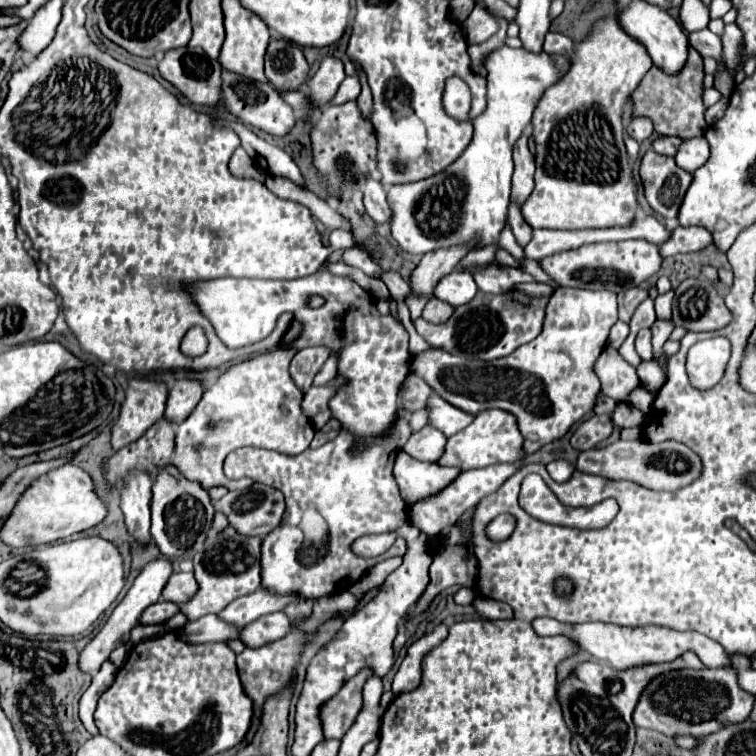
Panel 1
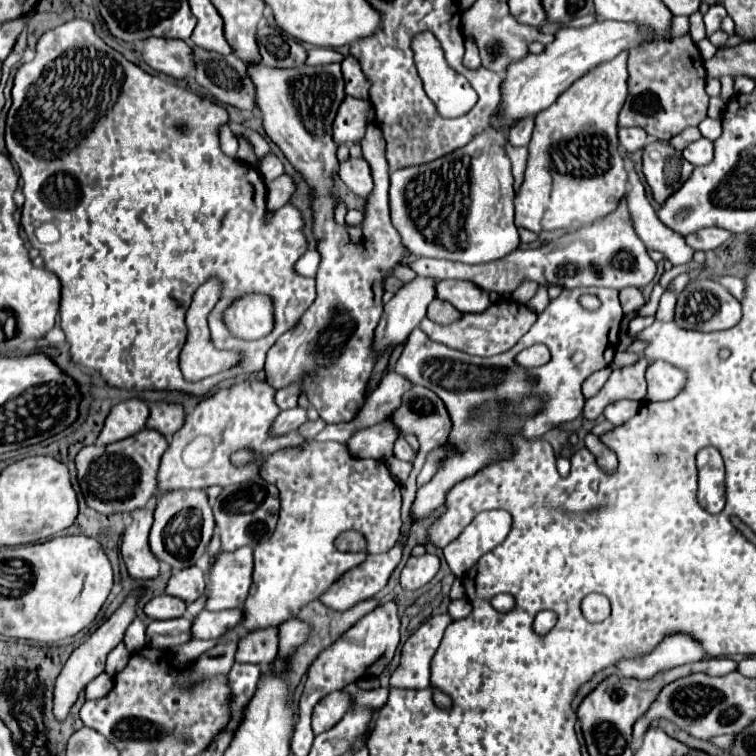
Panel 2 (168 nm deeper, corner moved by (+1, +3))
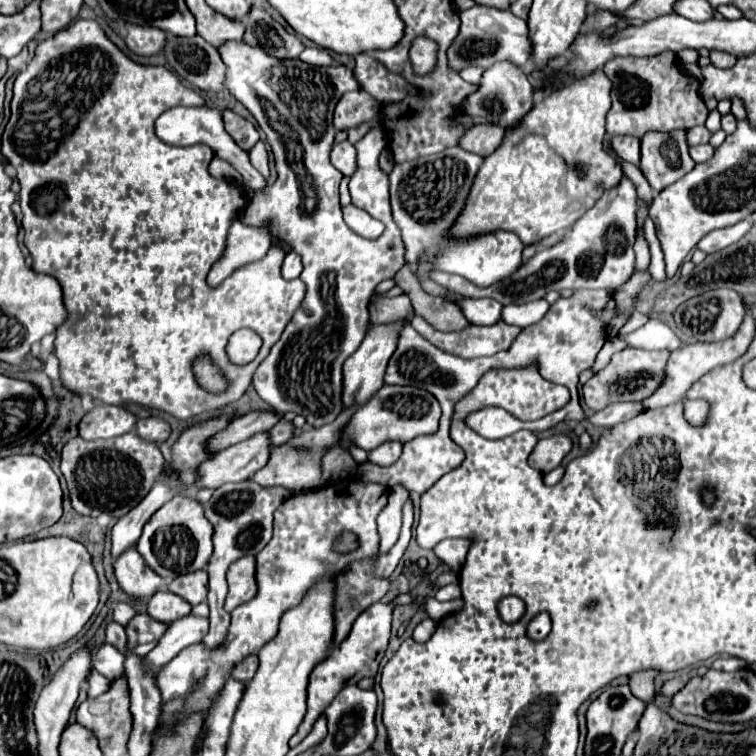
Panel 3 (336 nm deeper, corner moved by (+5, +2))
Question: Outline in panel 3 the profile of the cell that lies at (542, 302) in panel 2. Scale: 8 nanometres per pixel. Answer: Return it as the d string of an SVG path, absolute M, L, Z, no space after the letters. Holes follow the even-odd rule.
M535 300L535 302L521 305L510 304L503 307L502 319L509 325L527 328L527 326L539 322L547 310L549 310L547 300Z

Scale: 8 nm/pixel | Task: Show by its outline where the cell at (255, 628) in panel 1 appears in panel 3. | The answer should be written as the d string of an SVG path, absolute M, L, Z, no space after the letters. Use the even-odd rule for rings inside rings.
M253 654L253 658L247 658L247 660L243 660L243 662L239 662L239 666L235 666L235 670L233 670L233 678L235 680L239 680L239 682L243 682L243 684L247 684L253 676L255 676L255 670L257 670L257 656Z

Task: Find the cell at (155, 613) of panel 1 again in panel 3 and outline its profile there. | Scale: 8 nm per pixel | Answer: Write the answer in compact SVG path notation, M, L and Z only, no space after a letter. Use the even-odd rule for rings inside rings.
M159 592L155 594L147 604L147 614L159 622L171 624L191 612L189 602L185 602L181 596L173 592Z

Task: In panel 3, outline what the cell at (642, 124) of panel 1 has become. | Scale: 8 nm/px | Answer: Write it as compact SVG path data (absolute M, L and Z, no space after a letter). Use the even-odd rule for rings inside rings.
M613 136L613 150L617 152L619 158L633 162L639 166L639 144L641 140L635 136Z

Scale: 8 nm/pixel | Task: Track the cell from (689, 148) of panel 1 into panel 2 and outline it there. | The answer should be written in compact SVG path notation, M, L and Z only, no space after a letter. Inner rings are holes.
M701 137L683 149L683 157L691 165L707 165L713 159L713 143L709 139Z

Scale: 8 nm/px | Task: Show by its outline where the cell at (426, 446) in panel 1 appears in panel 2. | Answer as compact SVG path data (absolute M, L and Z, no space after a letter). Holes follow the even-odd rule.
M401 437L401 441L395 443L395 457L403 459L403 461L415 461L417 453L411 449L411 445Z

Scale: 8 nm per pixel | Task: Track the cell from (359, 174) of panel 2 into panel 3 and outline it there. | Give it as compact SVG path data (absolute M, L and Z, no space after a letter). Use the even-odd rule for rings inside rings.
M349 140L335 142L331 148L331 164L339 168L343 176L351 176L355 172L355 146Z

